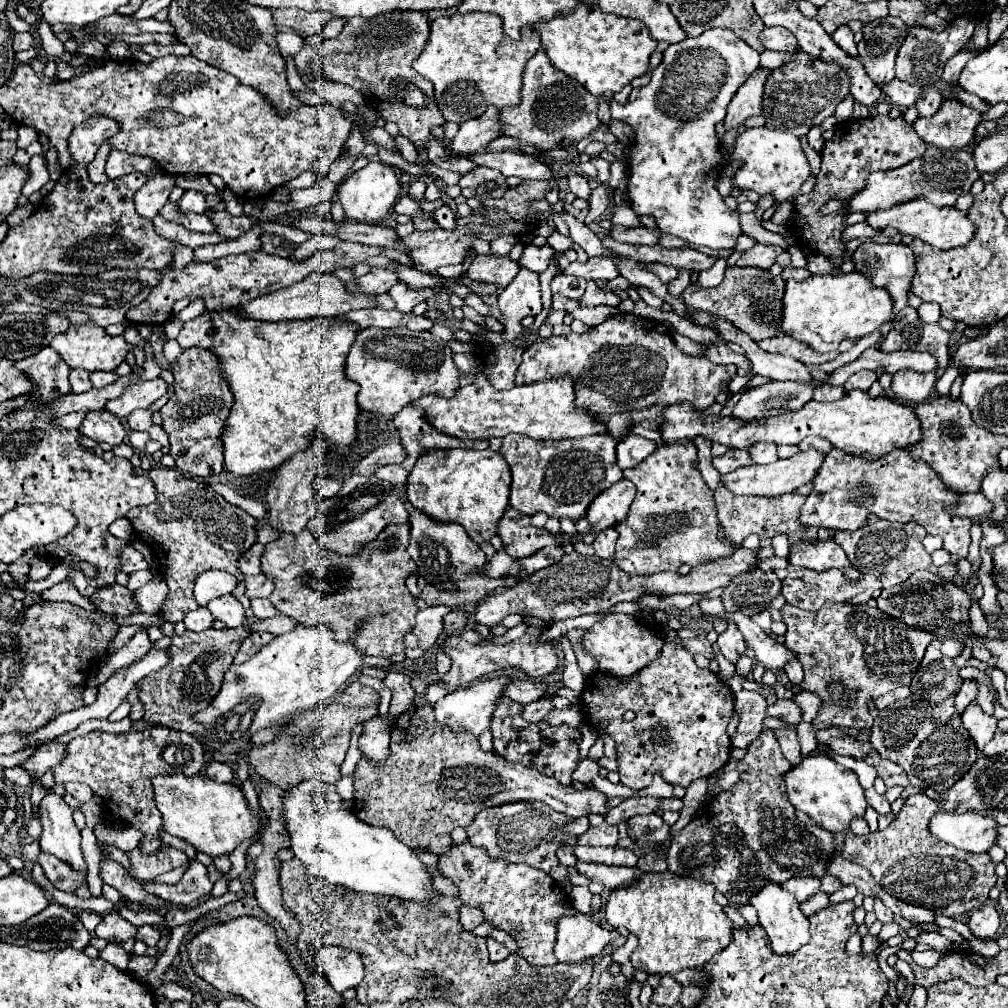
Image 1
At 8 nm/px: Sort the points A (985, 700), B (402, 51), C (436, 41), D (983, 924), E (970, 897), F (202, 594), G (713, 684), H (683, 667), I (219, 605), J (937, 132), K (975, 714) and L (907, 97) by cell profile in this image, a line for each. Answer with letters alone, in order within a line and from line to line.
A
B
C
D
E
F
G H
I
J
K
L

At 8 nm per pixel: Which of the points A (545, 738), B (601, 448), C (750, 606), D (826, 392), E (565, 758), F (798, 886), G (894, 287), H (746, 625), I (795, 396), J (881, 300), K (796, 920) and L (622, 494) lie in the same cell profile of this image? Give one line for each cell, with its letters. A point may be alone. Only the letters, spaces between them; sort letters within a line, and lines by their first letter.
A E
B
C
D
F
G
H
I
J
K
L

